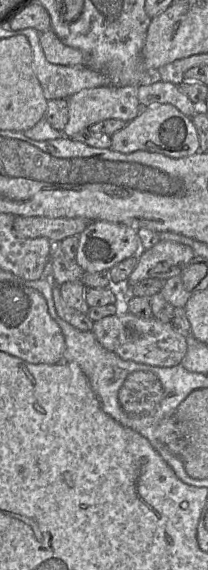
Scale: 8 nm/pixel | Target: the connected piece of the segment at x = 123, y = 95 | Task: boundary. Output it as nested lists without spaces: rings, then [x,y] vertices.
[[[101,86],[83,89],[67,98],[68,123],[63,129],[66,137],[72,137],[85,128],[107,119],[118,119],[126,123],[132,121],[141,112],[143,106],[139,103],[135,86],[114,87]]]

